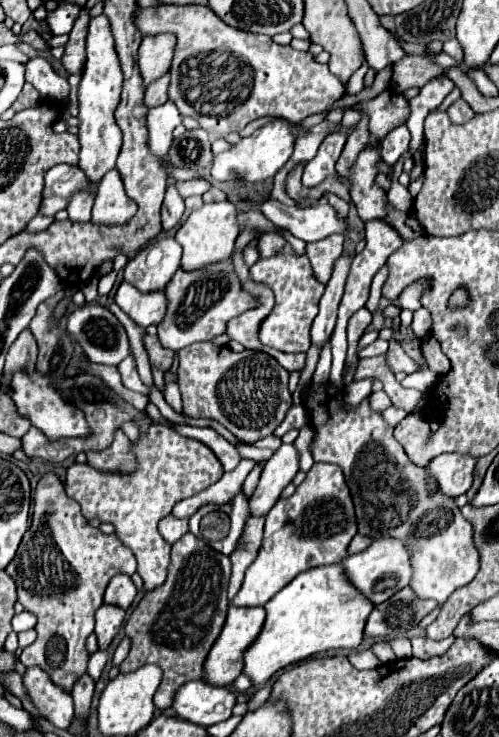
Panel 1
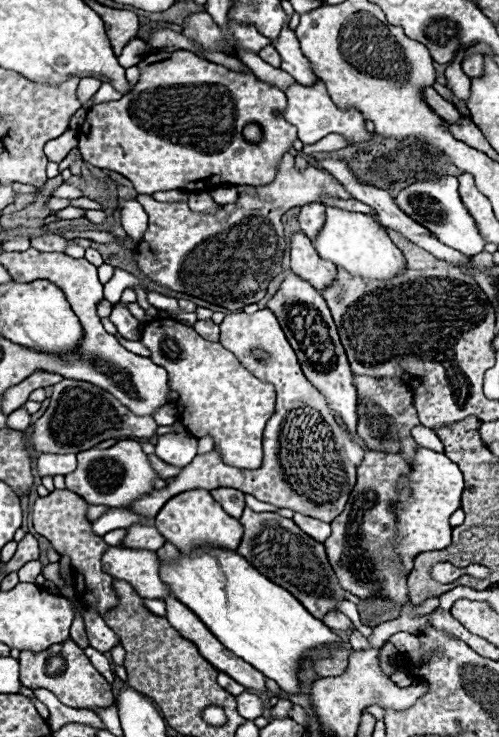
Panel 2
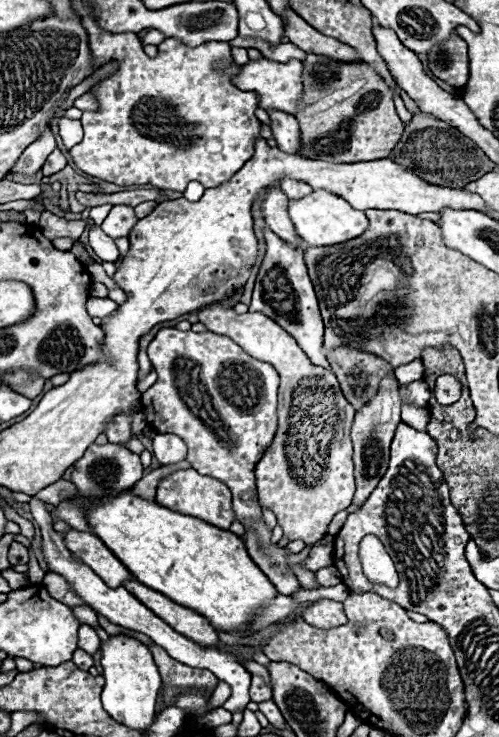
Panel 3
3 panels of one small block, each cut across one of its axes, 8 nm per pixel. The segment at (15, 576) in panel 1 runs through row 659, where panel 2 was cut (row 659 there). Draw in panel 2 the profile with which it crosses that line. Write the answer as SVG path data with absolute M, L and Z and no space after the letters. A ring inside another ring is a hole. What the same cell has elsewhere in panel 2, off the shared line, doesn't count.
M70 638L60 644L52 644L40 652L22 650L20 652L20 682L32 690L46 688L54 692L60 698L60 702L70 708L94 708L94 706L114 704L114 694L110 684L90 664L84 650L78 648Z

